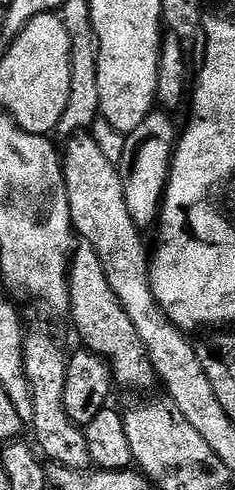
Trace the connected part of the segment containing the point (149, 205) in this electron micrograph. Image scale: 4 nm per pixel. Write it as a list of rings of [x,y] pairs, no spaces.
[[[152,111],[145,123],[132,133],[126,134],[127,150],[123,156],[121,172],[125,187],[125,203],[129,207],[129,215],[133,215],[133,223],[140,231],[154,226],[161,216],[163,194],[167,192],[167,181],[171,178],[171,162],[175,160],[177,129],[163,111]]]

